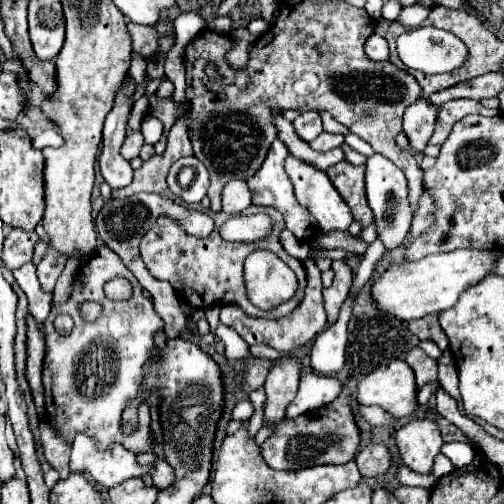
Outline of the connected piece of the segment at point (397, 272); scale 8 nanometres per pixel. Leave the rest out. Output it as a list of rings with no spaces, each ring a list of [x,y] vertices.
[[[456,249],[450,253],[426,255],[418,261],[392,261],[370,287],[372,303],[378,311],[390,313],[402,321],[418,319],[428,313],[440,313],[458,301],[462,289],[478,283],[486,273],[490,273],[498,257],[500,253],[496,251]]]

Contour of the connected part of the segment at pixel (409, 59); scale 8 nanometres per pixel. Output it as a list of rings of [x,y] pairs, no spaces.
[[[416,27],[396,41],[398,57],[408,69],[422,73],[450,73],[464,65],[468,47],[452,33],[436,27]]]

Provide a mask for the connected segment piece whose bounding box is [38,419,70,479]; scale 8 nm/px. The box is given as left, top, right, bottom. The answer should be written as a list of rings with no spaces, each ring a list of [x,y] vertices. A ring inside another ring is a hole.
[[[42,419],[38,429],[40,429],[40,443],[42,443],[46,461],[58,471],[60,479],[66,479],[70,475],[70,469],[68,469],[70,445],[62,445],[62,441],[58,441],[54,433],[50,433],[50,425],[46,425],[46,419]]]

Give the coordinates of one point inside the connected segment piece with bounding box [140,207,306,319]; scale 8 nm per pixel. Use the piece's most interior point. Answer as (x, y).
(209, 270)

